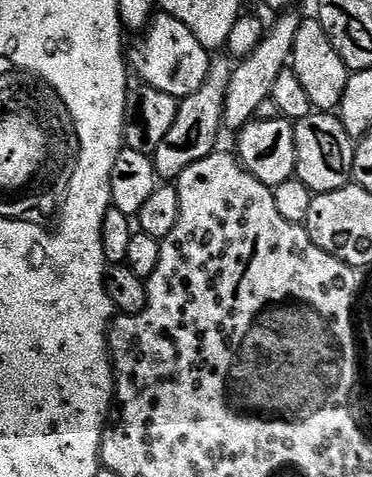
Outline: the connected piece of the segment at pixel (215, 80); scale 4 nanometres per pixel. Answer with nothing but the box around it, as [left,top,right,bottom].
[152,55,235,181]

